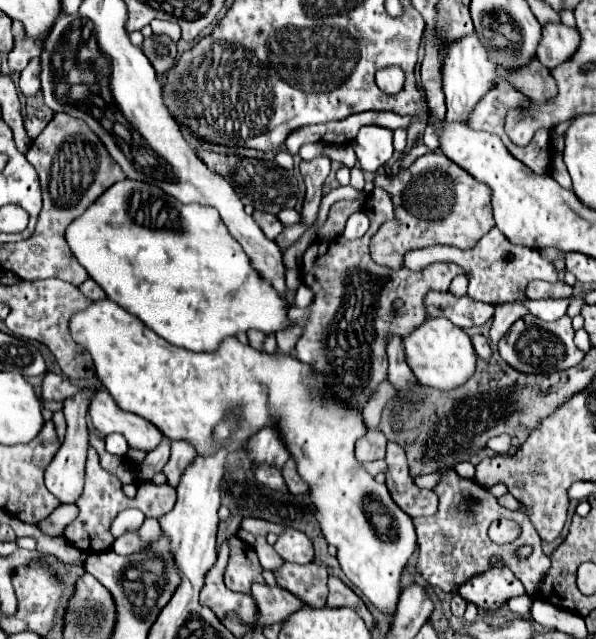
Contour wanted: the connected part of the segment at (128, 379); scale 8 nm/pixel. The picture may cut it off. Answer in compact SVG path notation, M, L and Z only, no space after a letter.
M109 298L91 302L85 310L79 310L71 316L69 330L73 340L83 346L95 364L95 374L109 390L113 400L121 410L139 414L153 422L169 440L189 440L197 454L213 454L213 426L223 418L227 408L243 404L243 424L241 430L231 440L231 450L243 448L245 440L261 430L265 424L277 422L285 444L289 446L291 456L297 458L297 470L301 478L311 488L311 498L317 508L317 520L329 544L337 546L337 560L345 576L377 606L377 610L393 622L399 596L401 596L401 574L417 550L417 534L413 518L407 516L393 500L385 484L377 484L361 464L355 460L353 446L355 440L365 434L365 424L357 408L345 406L332 396L330 402L323 400L323 394L317 388L317 376L309 370L307 364L297 362L293 356L275 356L253 350L247 344L241 344L235 336L227 336L215 352L191 352L177 346L171 346L167 340L149 330L141 320L125 312L119 304L113 304Z

